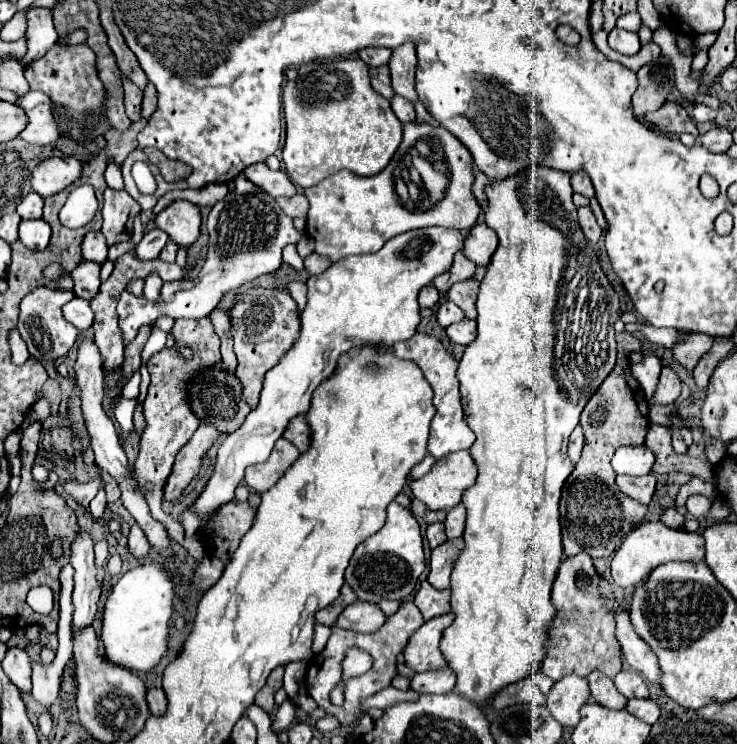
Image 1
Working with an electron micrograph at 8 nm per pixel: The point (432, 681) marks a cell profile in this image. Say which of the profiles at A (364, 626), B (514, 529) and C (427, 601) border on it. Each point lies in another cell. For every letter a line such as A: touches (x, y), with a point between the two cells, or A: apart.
A: apart
B: touches (455, 675)
C: apart

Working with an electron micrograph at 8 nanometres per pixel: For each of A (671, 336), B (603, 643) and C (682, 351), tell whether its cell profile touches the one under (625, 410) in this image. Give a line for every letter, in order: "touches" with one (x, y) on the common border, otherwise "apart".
A: touches (634, 335)
B: touches (581, 552)
C: apart

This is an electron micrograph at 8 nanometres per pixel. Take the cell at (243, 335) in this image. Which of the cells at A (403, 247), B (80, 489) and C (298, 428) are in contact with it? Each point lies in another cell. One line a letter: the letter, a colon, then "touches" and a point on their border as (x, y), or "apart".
A: touches (278, 362)
B: apart
C: apart

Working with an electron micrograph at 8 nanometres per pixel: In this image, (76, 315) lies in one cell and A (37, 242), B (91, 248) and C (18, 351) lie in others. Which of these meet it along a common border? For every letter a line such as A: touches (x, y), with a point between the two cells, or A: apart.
A: apart
B: apart
C: apart

